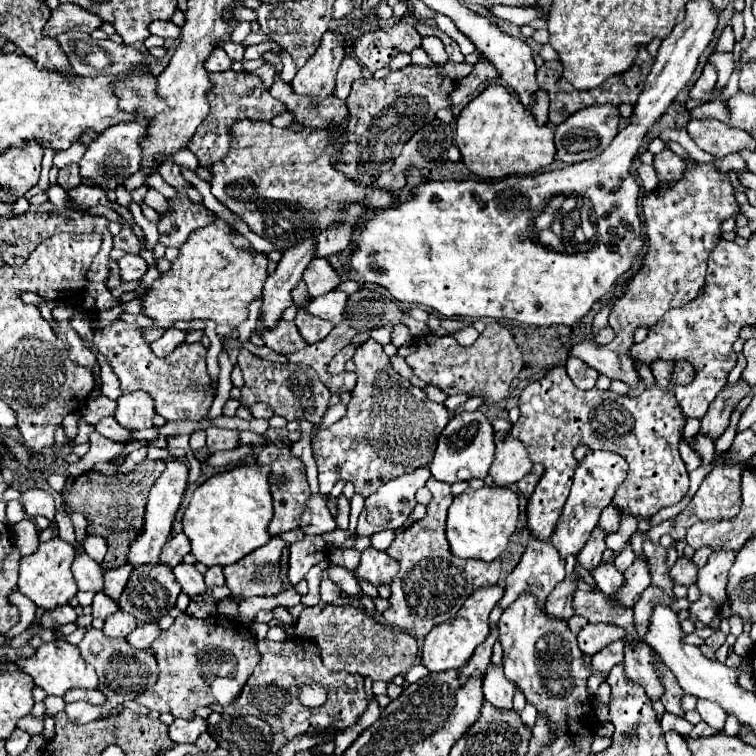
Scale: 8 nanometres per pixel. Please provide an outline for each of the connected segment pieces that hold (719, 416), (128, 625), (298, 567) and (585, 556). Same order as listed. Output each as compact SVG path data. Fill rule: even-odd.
M736 382L732 388L722 390L720 396L712 402L712 408L708 408L708 412L704 414L702 426L700 426L700 434L708 436L712 440L718 440L722 436L722 432L730 424L730 414L734 410L734 406L748 392L750 392L750 388L744 382Z
M118 610L118 612L110 614L110 616L104 620L104 634L110 636L110 638L120 638L120 636L124 638L124 636L128 636L136 626L138 626L138 622L132 620L132 614Z
M304 536L304 540L290 546L290 582L298 584L312 566L326 558L326 542L322 536Z
M594 528L594 532L590 534L586 546L582 548L582 552L576 556L576 564L584 570L592 570L596 568L596 564L602 562L602 552L606 550L606 544L604 544L604 536L606 532L602 528Z

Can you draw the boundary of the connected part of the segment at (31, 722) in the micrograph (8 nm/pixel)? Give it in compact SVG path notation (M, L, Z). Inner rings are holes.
M24 716L22 720L20 720L20 724L18 724L18 728L22 728L22 730L26 730L28 734L40 734L42 732L42 728L44 728L44 716L40 716L40 718L34 718L34 716Z

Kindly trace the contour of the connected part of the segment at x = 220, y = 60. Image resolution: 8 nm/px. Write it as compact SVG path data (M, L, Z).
M216 48L216 52L212 52L212 60L208 60L208 72L232 70L232 64L234 60L222 48Z

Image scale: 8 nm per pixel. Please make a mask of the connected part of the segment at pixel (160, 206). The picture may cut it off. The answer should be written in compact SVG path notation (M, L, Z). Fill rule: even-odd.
M148 188L144 204L148 204L150 208L161 214L167 212L168 208L170 208L167 199L158 190L154 190L154 188Z

